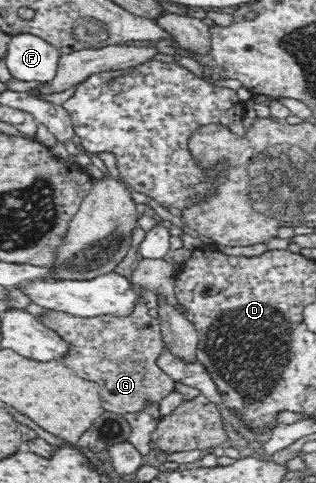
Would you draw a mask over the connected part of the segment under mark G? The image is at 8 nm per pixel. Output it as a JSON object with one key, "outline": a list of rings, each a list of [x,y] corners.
{"outline":[[[140,293],[136,308],[124,318],[109,314],[82,318],[45,309],[36,319],[66,339],[70,350],[60,360],[77,376],[98,384],[105,411],[120,415],[140,413],[151,403],[159,405],[175,390],[175,381],[157,365],[158,355],[165,348],[160,321],[150,316]]]}

